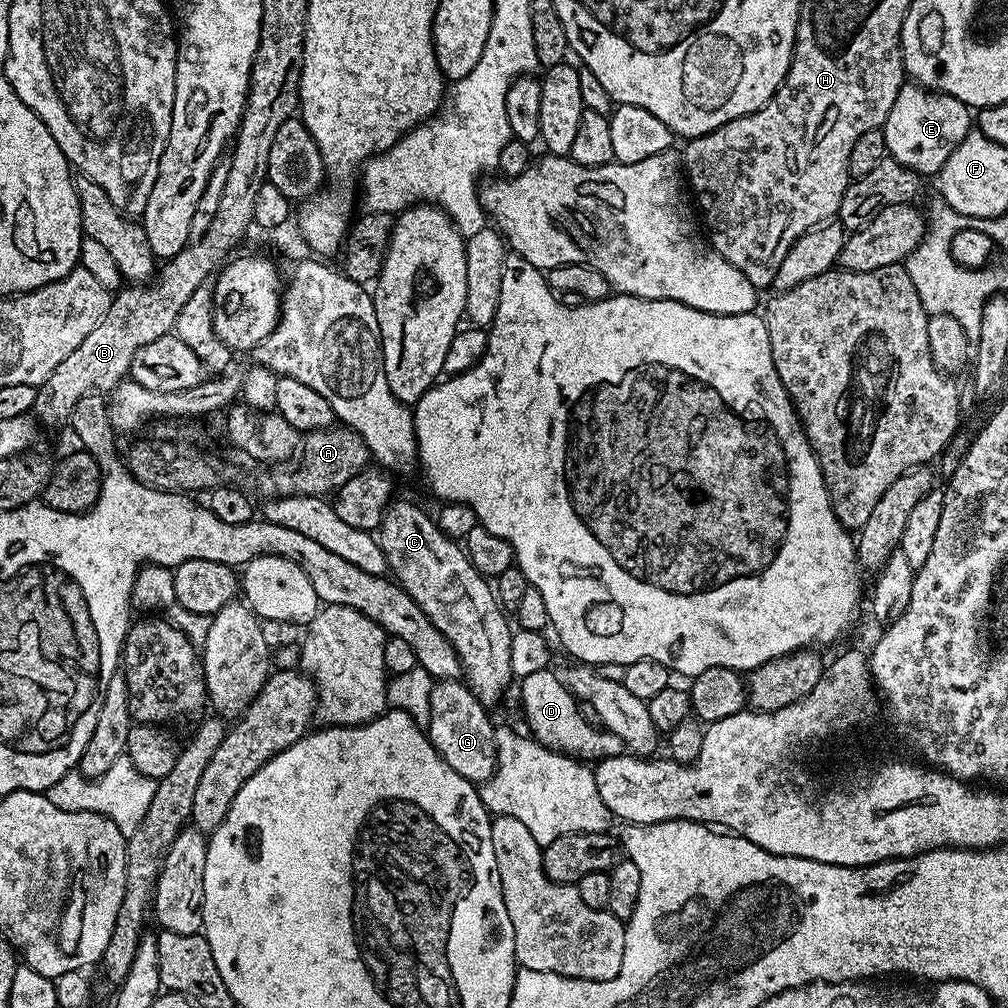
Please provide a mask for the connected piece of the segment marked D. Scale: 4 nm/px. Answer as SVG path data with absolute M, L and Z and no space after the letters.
M549 667L521 677L520 700L528 724L527 731L545 748L565 755L577 756L588 762L599 762L606 757L627 753L622 738L603 727L590 724L582 718L579 701L565 686L563 679Z

